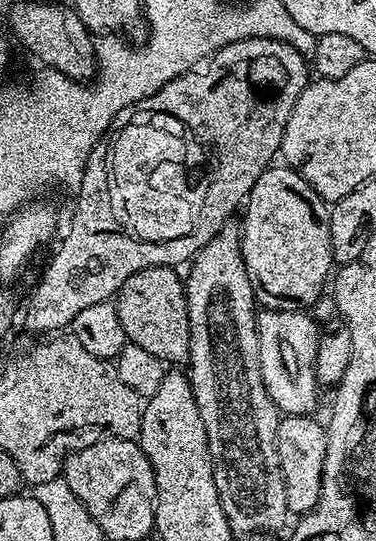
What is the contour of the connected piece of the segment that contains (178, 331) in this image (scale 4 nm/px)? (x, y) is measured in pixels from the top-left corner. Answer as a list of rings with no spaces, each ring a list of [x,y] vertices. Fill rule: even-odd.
[[[170,266],[145,268],[129,276],[113,299],[117,320],[121,320],[128,342],[145,348],[145,352],[153,352],[165,364],[186,363],[191,352],[187,291],[179,273]]]

